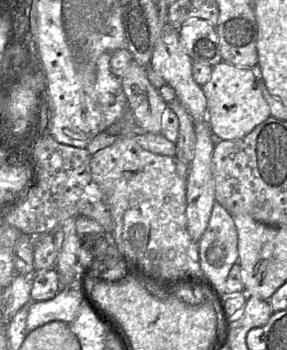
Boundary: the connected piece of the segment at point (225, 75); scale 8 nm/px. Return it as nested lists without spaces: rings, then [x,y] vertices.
[[[222,60],[212,68],[211,77],[202,90],[207,101],[210,128],[222,140],[241,139],[271,116],[255,69],[238,67]]]

